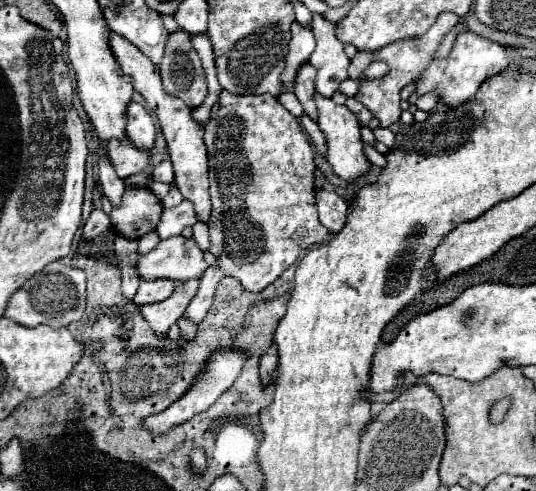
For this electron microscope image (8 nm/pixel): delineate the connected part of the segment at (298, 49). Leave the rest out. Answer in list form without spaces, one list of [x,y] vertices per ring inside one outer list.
[[[292,22],[290,32],[292,32],[292,40],[290,40],[290,52],[286,56],[284,90],[292,90],[292,82],[298,66],[304,64],[314,50],[314,34],[308,26],[302,26],[300,22]]]

